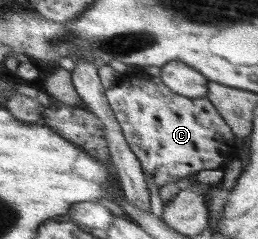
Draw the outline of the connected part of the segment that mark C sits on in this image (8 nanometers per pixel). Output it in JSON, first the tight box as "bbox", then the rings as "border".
{"bbox":[106,77,241,187],"border":[[[131,77],[128,81],[107,89],[106,97],[128,147],[142,165],[144,175],[149,175],[159,187],[167,182],[182,184],[187,177],[203,169],[222,168],[226,161],[239,155],[241,142],[206,97],[191,99],[177,95],[165,87],[159,77]]]}

